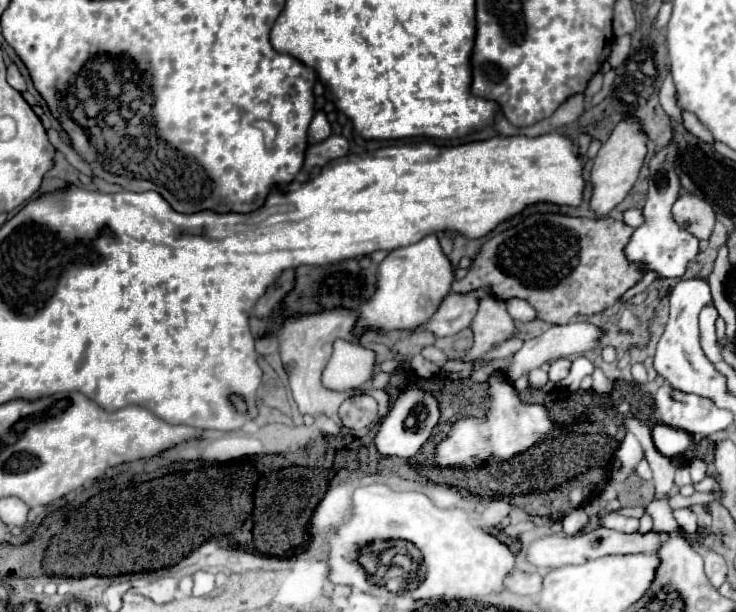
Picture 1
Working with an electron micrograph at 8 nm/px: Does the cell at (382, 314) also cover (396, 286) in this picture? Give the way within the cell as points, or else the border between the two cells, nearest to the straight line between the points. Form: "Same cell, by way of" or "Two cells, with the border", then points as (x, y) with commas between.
Same cell, by way of (386, 297)

